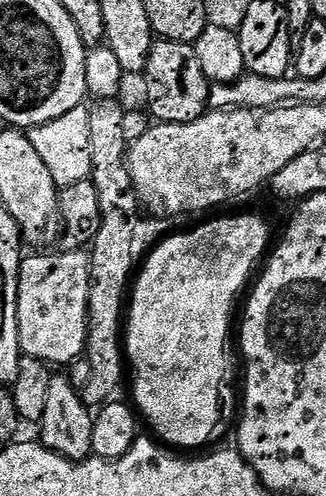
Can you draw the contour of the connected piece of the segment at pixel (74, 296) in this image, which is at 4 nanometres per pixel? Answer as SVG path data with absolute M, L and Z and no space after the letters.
M87 250L65 251L56 255L28 255L20 260L18 277L18 341L24 355L38 357L49 365L71 365L88 349L88 302L92 261Z

